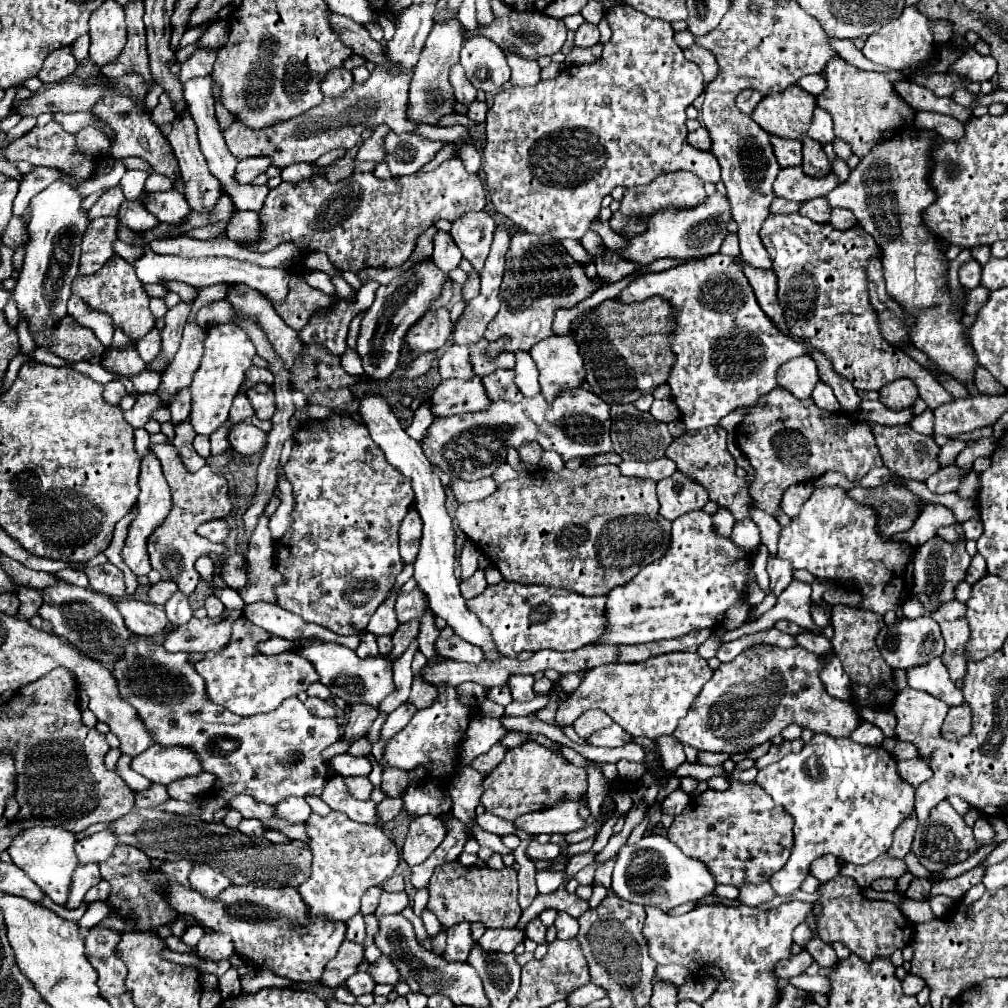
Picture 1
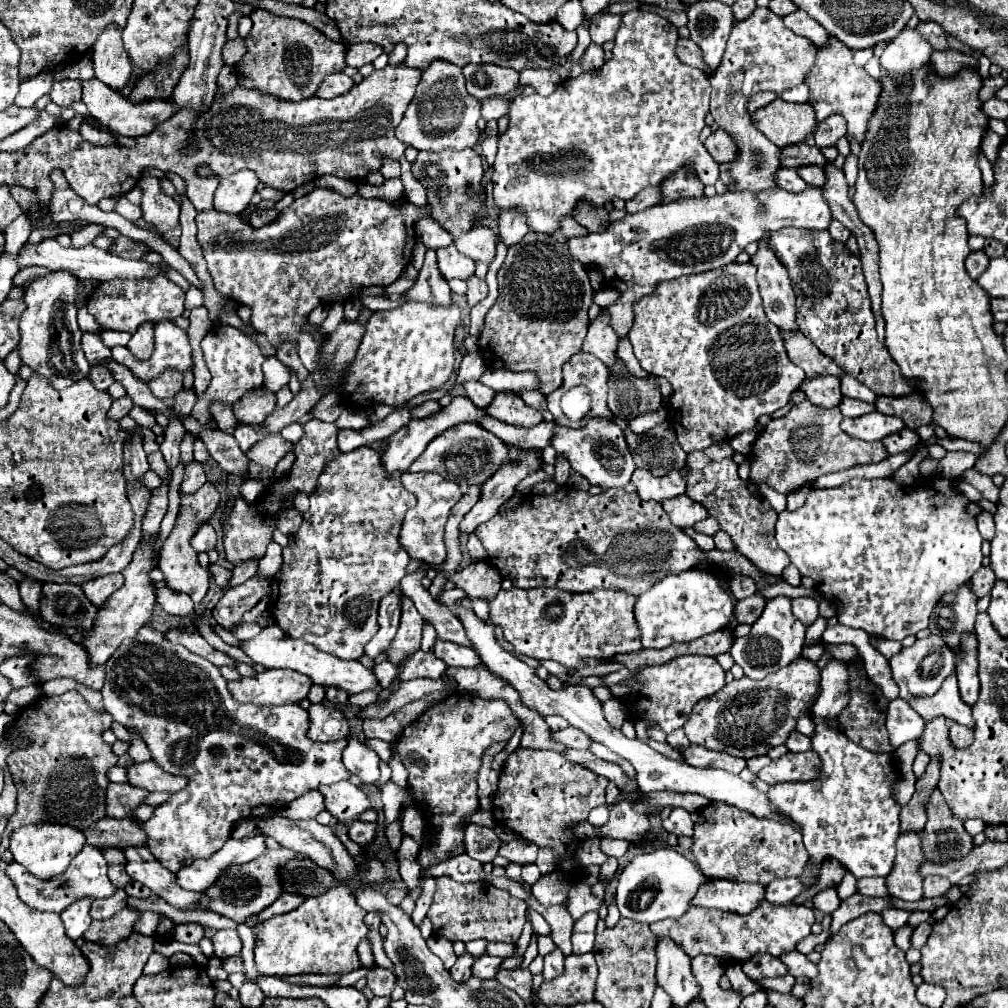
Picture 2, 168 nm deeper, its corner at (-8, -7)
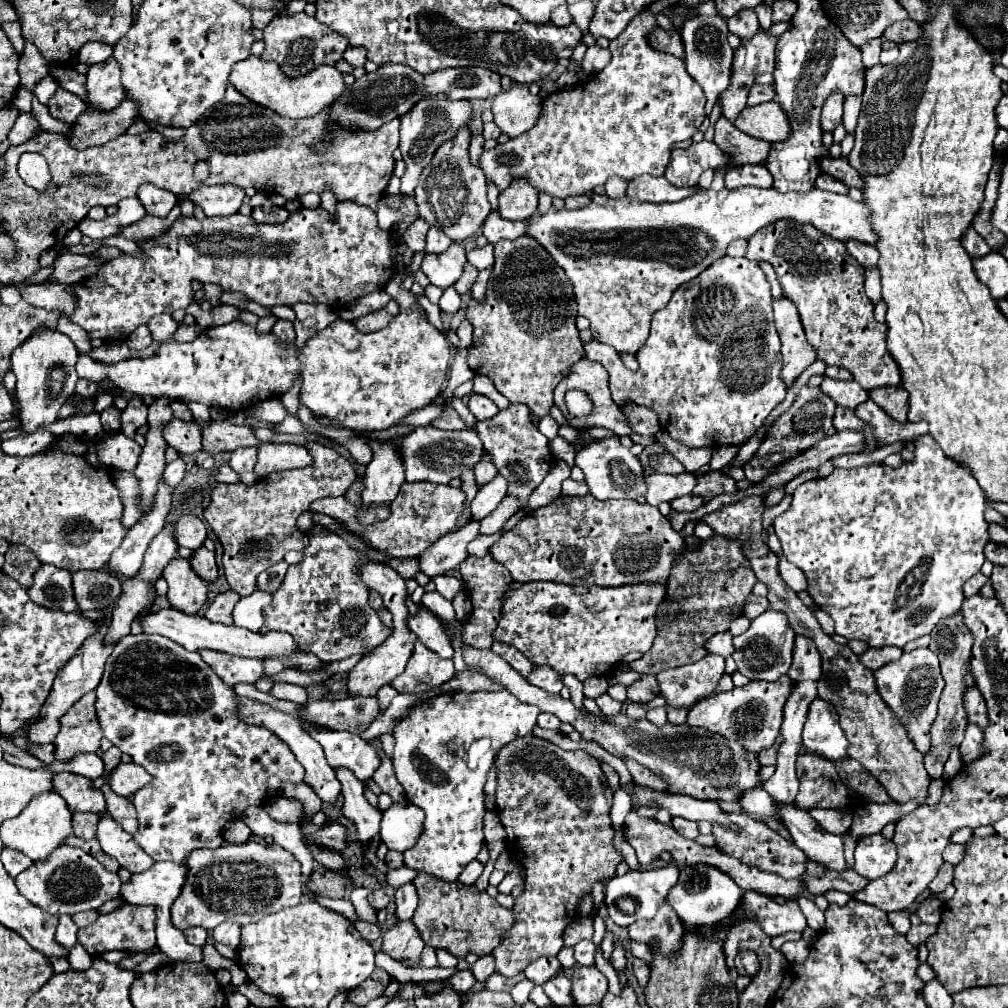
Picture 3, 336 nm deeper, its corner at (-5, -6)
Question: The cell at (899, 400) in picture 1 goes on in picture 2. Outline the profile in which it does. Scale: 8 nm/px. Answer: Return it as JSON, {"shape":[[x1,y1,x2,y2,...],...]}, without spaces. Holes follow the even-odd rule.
{"shape":[[912,392,902,398,888,398,888,396,878,396,874,402,876,410,884,416,896,416,900,418,906,428,920,428,932,422,932,412,922,404,918,392]]}

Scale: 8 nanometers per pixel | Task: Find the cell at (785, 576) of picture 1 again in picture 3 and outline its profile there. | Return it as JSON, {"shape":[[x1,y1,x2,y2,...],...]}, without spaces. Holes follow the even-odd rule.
{"shape":[[767,609,763,615,751,621,751,627,733,639,735,653,733,659,737,663,737,669,749,677,749,679,763,679,763,681,775,681,781,675,785,675,791,667,791,653,793,653,793,641,795,631,787,623,787,615,781,611]]}

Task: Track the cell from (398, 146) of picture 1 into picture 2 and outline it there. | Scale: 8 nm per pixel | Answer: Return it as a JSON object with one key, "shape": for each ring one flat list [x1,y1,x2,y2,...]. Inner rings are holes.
{"shape":[[444,150,440,154,420,154,418,160,412,164,412,174,420,184,428,190,428,206,432,212,432,218,456,240,464,232,472,230,476,220,474,216,482,210,480,204,480,180,484,176,482,158,472,150],[466,186,472,186,470,192,466,192]]}

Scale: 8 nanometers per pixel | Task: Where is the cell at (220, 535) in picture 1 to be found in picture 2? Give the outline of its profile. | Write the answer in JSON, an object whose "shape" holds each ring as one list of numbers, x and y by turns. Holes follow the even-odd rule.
{"shape":[[200,524,196,534,192,536,190,544,192,544,192,548,196,552,208,552,210,548,216,546,216,532,214,532,214,528,210,524]]}

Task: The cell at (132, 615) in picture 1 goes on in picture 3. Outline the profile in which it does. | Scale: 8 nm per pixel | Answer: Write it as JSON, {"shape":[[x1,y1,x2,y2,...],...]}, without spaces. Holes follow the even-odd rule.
{"shape":[[199,651,205,663,213,667,213,671,225,681,225,685,235,683,255,683,263,677,263,665,259,659,243,659,233,657,221,651]]}

